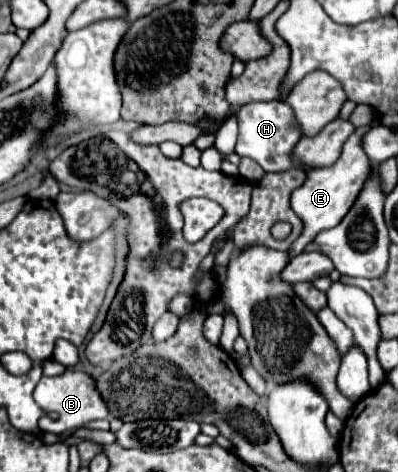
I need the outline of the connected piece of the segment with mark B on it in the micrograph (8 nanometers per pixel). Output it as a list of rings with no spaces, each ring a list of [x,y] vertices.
[[[67,368],[59,376],[43,376],[33,390],[33,398],[45,412],[39,420],[39,428],[43,432],[73,434],[77,428],[85,426],[87,422],[109,418],[109,408],[101,396],[101,392],[97,390],[97,380],[81,370]]]

